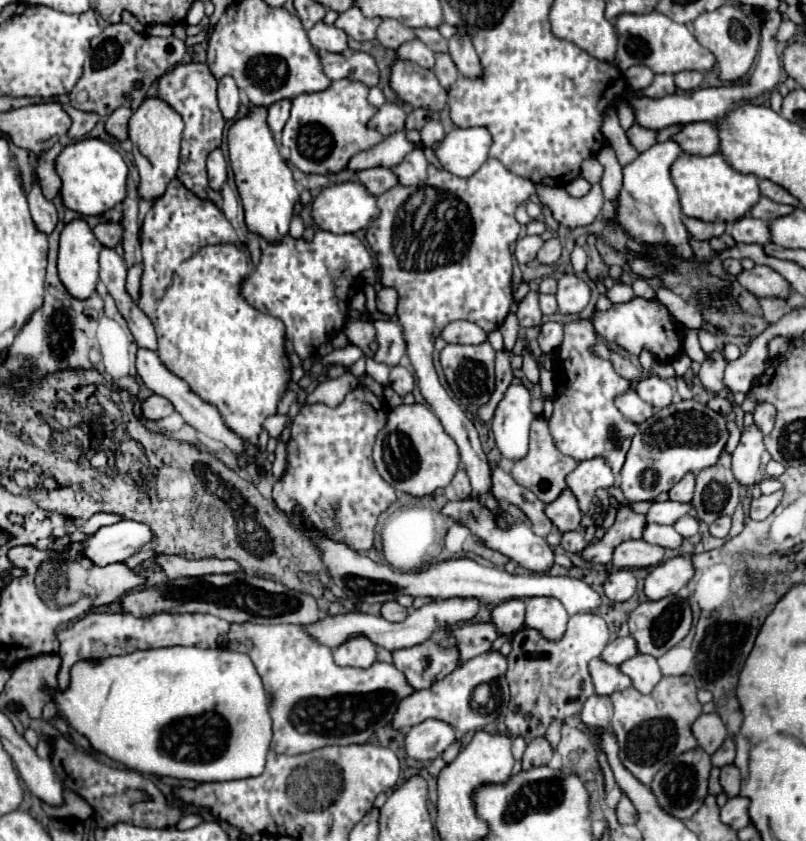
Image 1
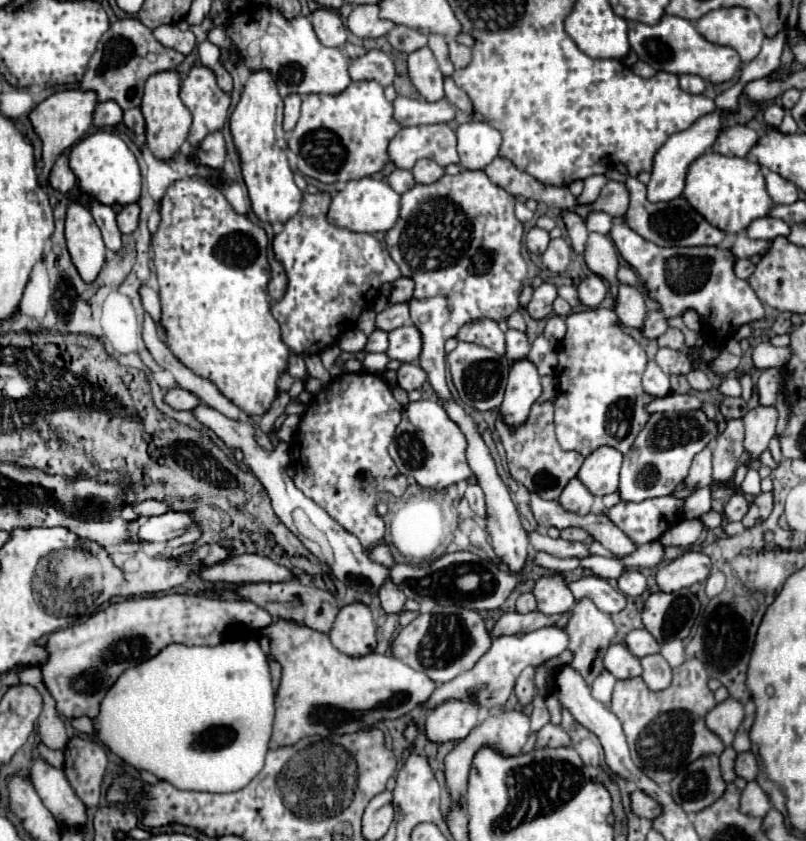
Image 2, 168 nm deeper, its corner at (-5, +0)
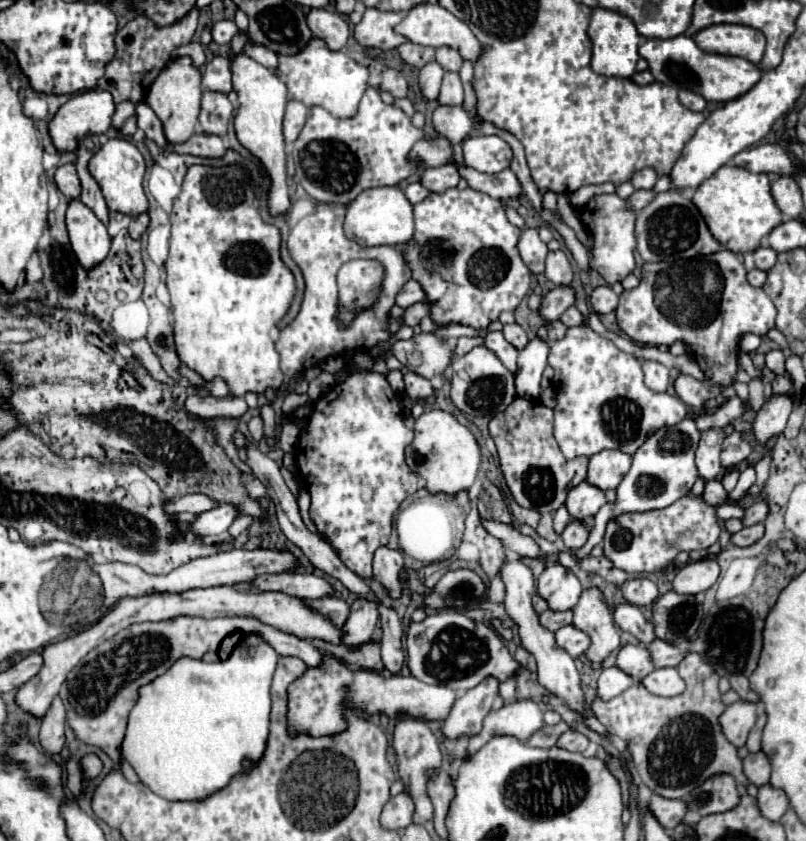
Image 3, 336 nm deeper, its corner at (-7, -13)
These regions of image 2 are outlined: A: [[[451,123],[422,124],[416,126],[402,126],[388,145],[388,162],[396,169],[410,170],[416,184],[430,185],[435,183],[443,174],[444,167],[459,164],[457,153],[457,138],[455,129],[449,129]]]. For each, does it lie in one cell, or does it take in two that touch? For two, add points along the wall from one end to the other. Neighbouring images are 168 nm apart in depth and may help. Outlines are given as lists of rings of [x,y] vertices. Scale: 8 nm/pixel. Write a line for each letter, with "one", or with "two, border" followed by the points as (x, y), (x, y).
A: two, border (443, 167), (431, 158), (424, 157), (419, 158), (410, 170)

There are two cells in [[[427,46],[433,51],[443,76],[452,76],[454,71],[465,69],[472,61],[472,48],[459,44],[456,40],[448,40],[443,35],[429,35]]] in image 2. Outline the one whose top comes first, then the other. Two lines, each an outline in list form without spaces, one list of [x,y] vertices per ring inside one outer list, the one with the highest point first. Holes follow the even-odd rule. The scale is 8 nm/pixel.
[[[431,34],[428,36],[427,46],[433,51],[439,68],[443,72],[443,76],[452,76],[456,70],[449,56],[448,39],[443,37],[443,35]]]
[[[448,40],[448,44],[449,56],[455,70],[465,69],[465,66],[469,65],[469,62],[472,61],[472,48],[459,44],[456,40]]]

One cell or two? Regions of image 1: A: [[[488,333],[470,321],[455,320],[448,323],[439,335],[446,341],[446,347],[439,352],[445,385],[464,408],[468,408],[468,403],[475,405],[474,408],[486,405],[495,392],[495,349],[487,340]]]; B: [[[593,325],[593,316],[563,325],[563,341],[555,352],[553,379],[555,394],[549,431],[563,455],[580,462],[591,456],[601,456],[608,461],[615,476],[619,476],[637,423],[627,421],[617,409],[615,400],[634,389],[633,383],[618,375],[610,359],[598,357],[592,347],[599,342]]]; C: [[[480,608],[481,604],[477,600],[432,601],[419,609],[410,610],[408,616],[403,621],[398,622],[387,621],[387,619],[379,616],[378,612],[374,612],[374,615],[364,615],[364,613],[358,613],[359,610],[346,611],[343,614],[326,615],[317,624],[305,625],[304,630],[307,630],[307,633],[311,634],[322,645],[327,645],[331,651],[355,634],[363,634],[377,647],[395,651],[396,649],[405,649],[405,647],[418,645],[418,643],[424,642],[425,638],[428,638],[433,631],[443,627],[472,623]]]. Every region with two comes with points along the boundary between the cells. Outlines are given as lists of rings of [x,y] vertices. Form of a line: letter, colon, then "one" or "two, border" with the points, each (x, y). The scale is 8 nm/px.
A: two, border (486, 339), (480, 344), (446, 344)
B: one
C: one

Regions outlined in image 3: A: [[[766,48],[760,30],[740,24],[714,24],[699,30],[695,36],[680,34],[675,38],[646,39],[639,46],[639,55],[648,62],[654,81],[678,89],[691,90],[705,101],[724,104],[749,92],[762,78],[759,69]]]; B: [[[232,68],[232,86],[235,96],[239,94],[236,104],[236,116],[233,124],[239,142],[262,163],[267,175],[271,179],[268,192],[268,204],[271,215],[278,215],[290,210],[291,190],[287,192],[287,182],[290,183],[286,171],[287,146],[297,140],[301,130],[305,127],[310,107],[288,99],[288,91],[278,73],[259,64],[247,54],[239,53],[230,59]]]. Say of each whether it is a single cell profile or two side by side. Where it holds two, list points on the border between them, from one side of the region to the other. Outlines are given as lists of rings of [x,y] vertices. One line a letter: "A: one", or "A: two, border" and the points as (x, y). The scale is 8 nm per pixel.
A: two, border (693, 37), (696, 45), (702, 51), (738, 55), (757, 65)
B: two, border (288, 99), (281, 123), (282, 136), (287, 145)

